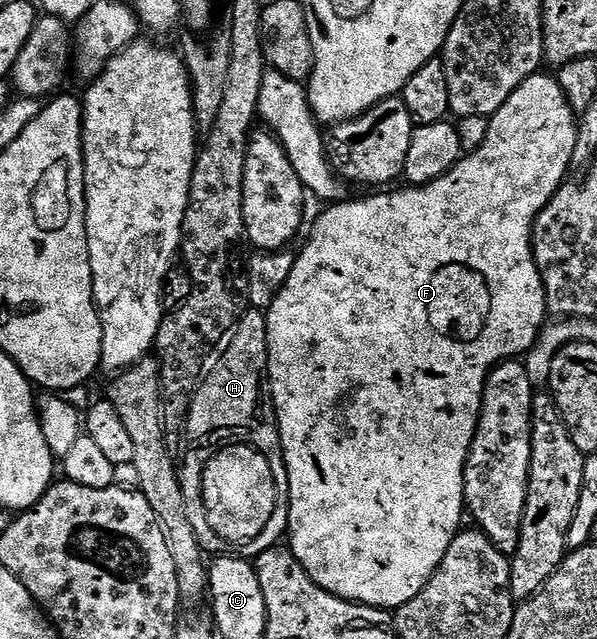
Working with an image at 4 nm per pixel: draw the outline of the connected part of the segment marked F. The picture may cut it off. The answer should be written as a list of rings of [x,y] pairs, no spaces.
[[[538,74],[528,76],[513,91],[511,98],[507,98],[507,102],[503,102],[503,106],[499,111],[494,116],[489,117],[487,139],[483,142],[483,146],[479,146],[479,150],[462,155],[451,171],[439,178],[435,178],[435,182],[431,182],[430,184],[404,186],[405,188],[399,189],[398,192],[381,190],[378,191],[381,192],[378,196],[365,196],[362,200],[346,198],[340,202],[330,203],[326,207],[329,209],[314,222],[313,229],[309,232],[309,241],[302,246],[301,253],[299,251],[296,253],[293,265],[291,266],[291,275],[287,278],[287,282],[283,282],[283,290],[279,290],[279,294],[273,299],[271,306],[265,312],[265,321],[267,322],[267,350],[269,351],[269,382],[267,387],[269,395],[273,398],[273,408],[277,412],[279,438],[281,439],[283,458],[287,466],[287,482],[289,483],[289,494],[287,497],[289,540],[287,540],[287,547],[295,554],[295,558],[299,558],[303,570],[307,570],[309,577],[323,590],[327,590],[344,600],[349,600],[353,604],[366,604],[372,608],[382,610],[396,610],[401,608],[407,602],[411,602],[411,598],[415,598],[415,594],[419,594],[419,590],[423,590],[423,586],[427,586],[427,582],[435,574],[437,567],[443,562],[443,554],[447,554],[447,546],[451,546],[451,542],[456,538],[457,533],[462,531],[463,523],[461,524],[461,515],[464,517],[467,512],[465,507],[465,463],[469,457],[469,451],[475,438],[477,423],[481,417],[481,399],[483,398],[483,390],[485,389],[489,373],[505,360],[515,360],[524,357],[526,352],[530,352],[533,348],[533,343],[537,340],[538,334],[541,333],[541,329],[547,323],[545,287],[543,286],[543,278],[539,274],[539,266],[533,257],[533,224],[536,222],[538,214],[547,206],[547,202],[551,202],[553,195],[561,189],[562,184],[566,183],[568,176],[565,175],[571,172],[578,123],[578,117],[575,115],[573,107],[567,102],[567,98],[559,86],[556,75],[549,74],[549,76],[544,76],[544,74]]]

